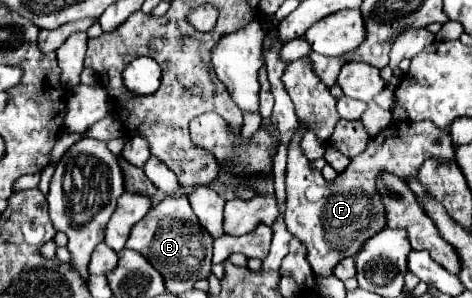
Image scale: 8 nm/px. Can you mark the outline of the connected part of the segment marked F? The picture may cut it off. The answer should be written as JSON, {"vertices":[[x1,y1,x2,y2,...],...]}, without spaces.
{"vertices":[[401,122,391,124,375,138,369,140,367,150,349,162,349,166,333,180,325,180,319,170,311,168,309,160,303,156,299,148,299,140,305,132,305,126,299,126,299,132,289,144,287,158,287,208,283,220,289,232,301,240,307,248,307,260,313,268,315,278,333,276,333,268,349,256,357,256,361,252,361,244,369,240,369,236,379,234,387,228,385,224,385,204,381,204,381,196,377,196,377,176,381,172,395,174,403,182,415,180,417,168,429,158,449,162,455,160,455,148,449,132,441,132,435,124,425,122]]}

